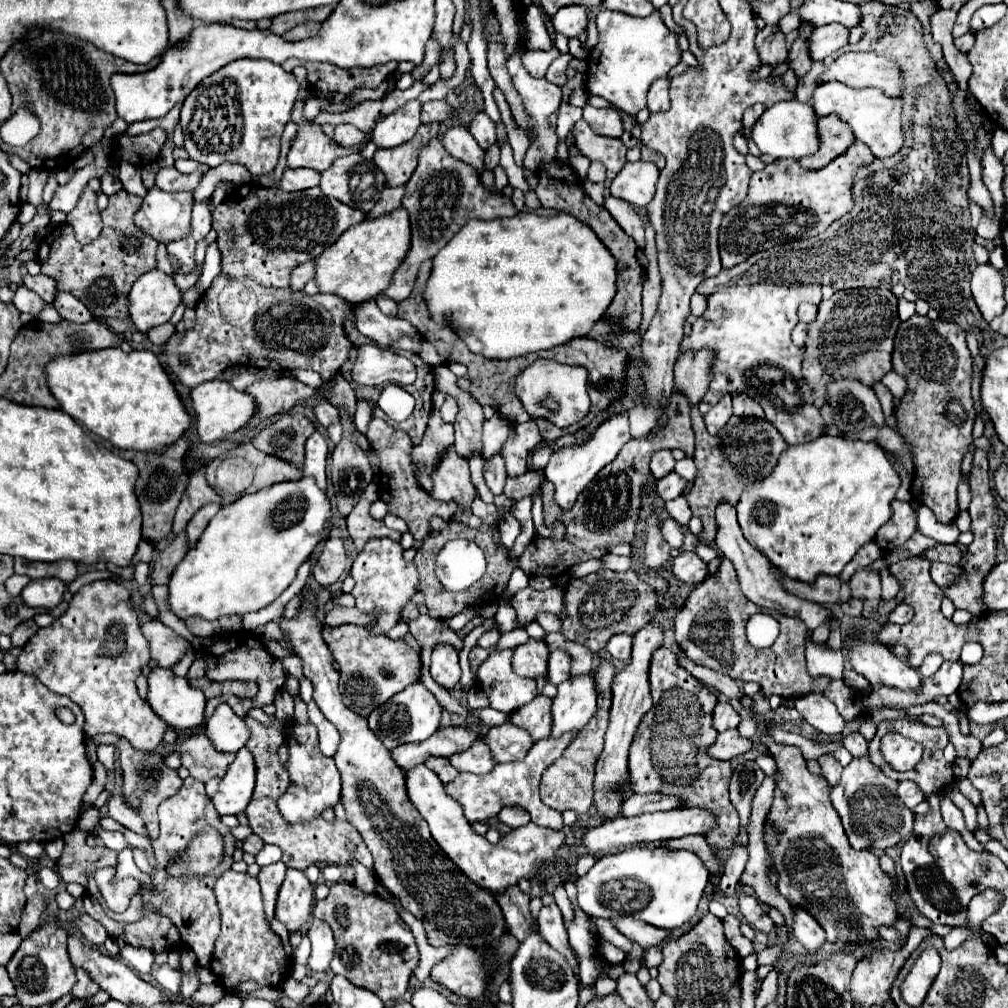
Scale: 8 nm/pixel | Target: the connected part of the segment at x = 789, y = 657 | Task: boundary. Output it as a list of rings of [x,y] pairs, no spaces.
[[[721,558],[721,568],[715,576],[709,576],[703,584],[699,584],[683,604],[683,610],[675,616],[675,642],[679,648],[699,666],[713,668],[715,672],[727,674],[733,680],[741,682],[757,682],[763,688],[765,696],[783,696],[783,698],[801,698],[809,692],[823,692],[829,684],[827,678],[809,678],[805,666],[805,640],[807,628],[799,618],[787,618],[779,612],[769,612],[779,624],[781,634],[777,636],[775,644],[767,650],[757,650],[749,644],[745,636],[747,620],[763,612],[765,608],[757,608],[749,602],[739,584],[735,568],[729,560]]]

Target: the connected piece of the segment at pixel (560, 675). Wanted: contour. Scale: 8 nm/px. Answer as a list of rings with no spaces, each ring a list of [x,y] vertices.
[[[553,650],[549,654],[549,664],[547,664],[547,682],[559,686],[563,680],[569,678],[569,666],[571,658],[563,650]]]

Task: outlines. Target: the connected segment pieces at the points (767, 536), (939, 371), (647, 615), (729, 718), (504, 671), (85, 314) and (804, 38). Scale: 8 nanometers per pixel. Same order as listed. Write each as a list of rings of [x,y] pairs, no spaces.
[[[821,436],[807,444],[789,446],[765,480],[757,480],[745,488],[737,504],[737,520],[747,542],[765,554],[777,570],[793,580],[813,584],[821,574],[839,576],[855,552],[873,540],[881,524],[891,518],[891,500],[899,484],[901,480],[889,456],[873,442]]]
[[[915,314],[911,320],[901,322],[895,336],[895,352],[893,352],[893,370],[907,380],[907,394],[897,406],[899,430],[905,436],[915,462],[911,494],[913,500],[931,508],[935,518],[943,524],[949,524],[959,508],[957,508],[957,484],[961,480],[961,460],[967,454],[967,448],[973,442],[971,430],[975,422],[975,408],[971,398],[971,380],[973,380],[973,364],[971,354],[965,344],[965,332],[955,322],[945,320],[929,320],[927,316]]]
[[[599,570],[585,578],[571,578],[565,588],[565,612],[559,614],[561,632],[569,640],[585,644],[591,648],[591,652],[599,652],[605,648],[611,636],[619,632],[633,636],[639,632],[657,614],[659,600],[663,598],[657,596],[649,584],[639,580],[633,570]]]
[[[719,702],[713,710],[713,726],[717,732],[725,732],[729,728],[737,728],[739,724],[739,714],[731,708],[731,704],[727,702]]]
[[[501,650],[491,654],[479,666],[477,678],[481,680],[481,690],[491,700],[491,708],[499,712],[511,714],[539,694],[535,680],[521,678],[513,672],[511,650]]]
[[[57,292],[57,298],[55,298],[53,306],[57,308],[57,312],[63,320],[71,320],[71,322],[89,322],[89,320],[93,320],[93,314],[85,308],[85,304],[81,304],[77,298],[69,296],[67,292]]]
[[[801,24],[799,36],[793,42],[789,50],[789,68],[797,74],[797,78],[803,78],[811,70],[811,56],[809,56],[809,36],[813,32],[813,24]]]

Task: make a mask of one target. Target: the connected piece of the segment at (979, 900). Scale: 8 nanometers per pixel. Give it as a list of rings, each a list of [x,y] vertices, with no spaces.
[[[985,890],[985,892],[977,894],[969,902],[969,924],[965,924],[965,928],[981,932],[981,922],[985,918],[989,918],[993,912],[997,912],[999,906],[1001,906],[1001,892]]]

